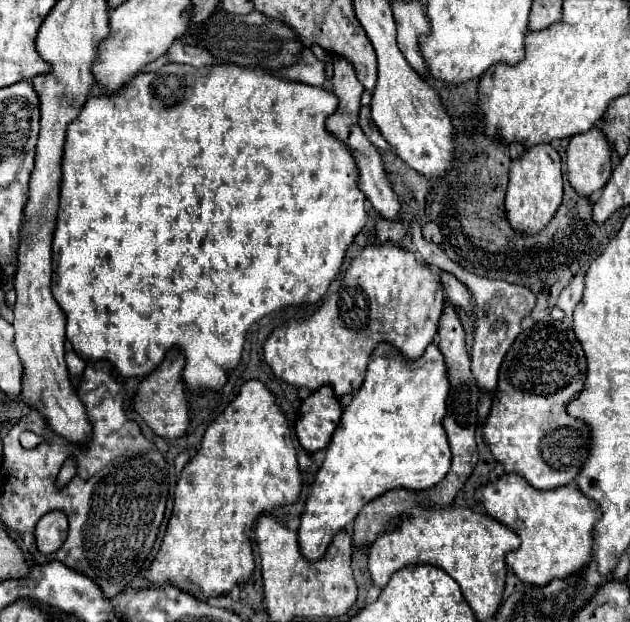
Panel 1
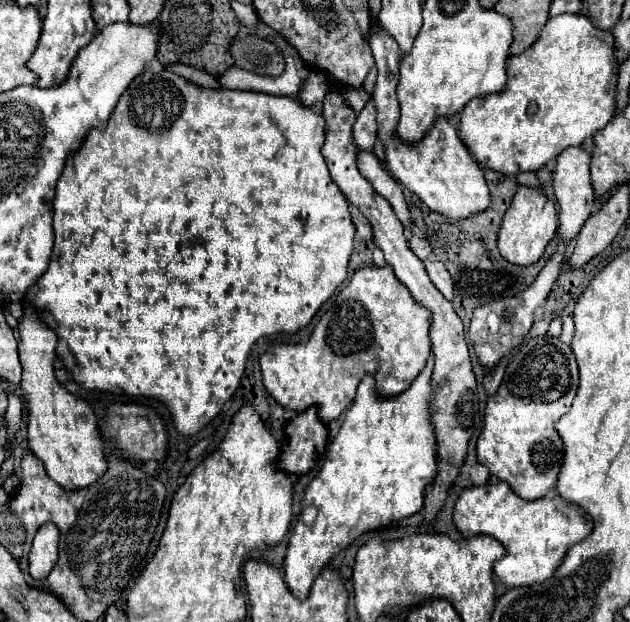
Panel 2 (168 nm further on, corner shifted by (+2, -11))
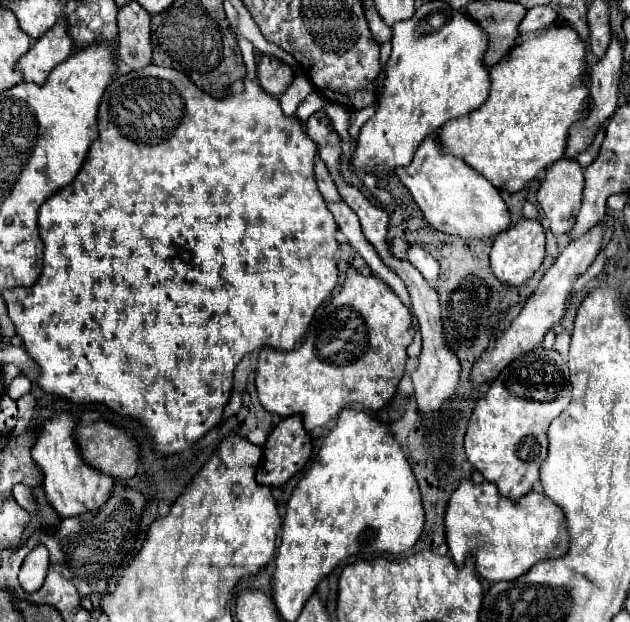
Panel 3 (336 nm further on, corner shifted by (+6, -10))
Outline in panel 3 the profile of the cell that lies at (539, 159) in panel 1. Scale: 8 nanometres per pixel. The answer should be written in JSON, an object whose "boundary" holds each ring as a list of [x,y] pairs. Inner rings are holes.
{"boundary":[[[528,217],[520,219],[508,231],[500,233],[494,239],[494,245],[490,251],[490,265],[494,275],[512,287],[524,285],[534,275],[534,271],[542,265],[544,245],[546,245],[546,229],[540,223],[540,219],[528,219]]]}

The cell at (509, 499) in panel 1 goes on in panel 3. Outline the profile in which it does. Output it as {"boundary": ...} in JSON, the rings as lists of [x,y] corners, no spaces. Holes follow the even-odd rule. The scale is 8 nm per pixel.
{"boundary":[[[462,481],[448,501],[444,525],[454,563],[462,565],[466,555],[472,553],[476,557],[476,571],[494,583],[518,579],[534,563],[568,553],[568,525],[562,507],[536,491],[512,501],[502,497],[490,481],[480,485]]]}

